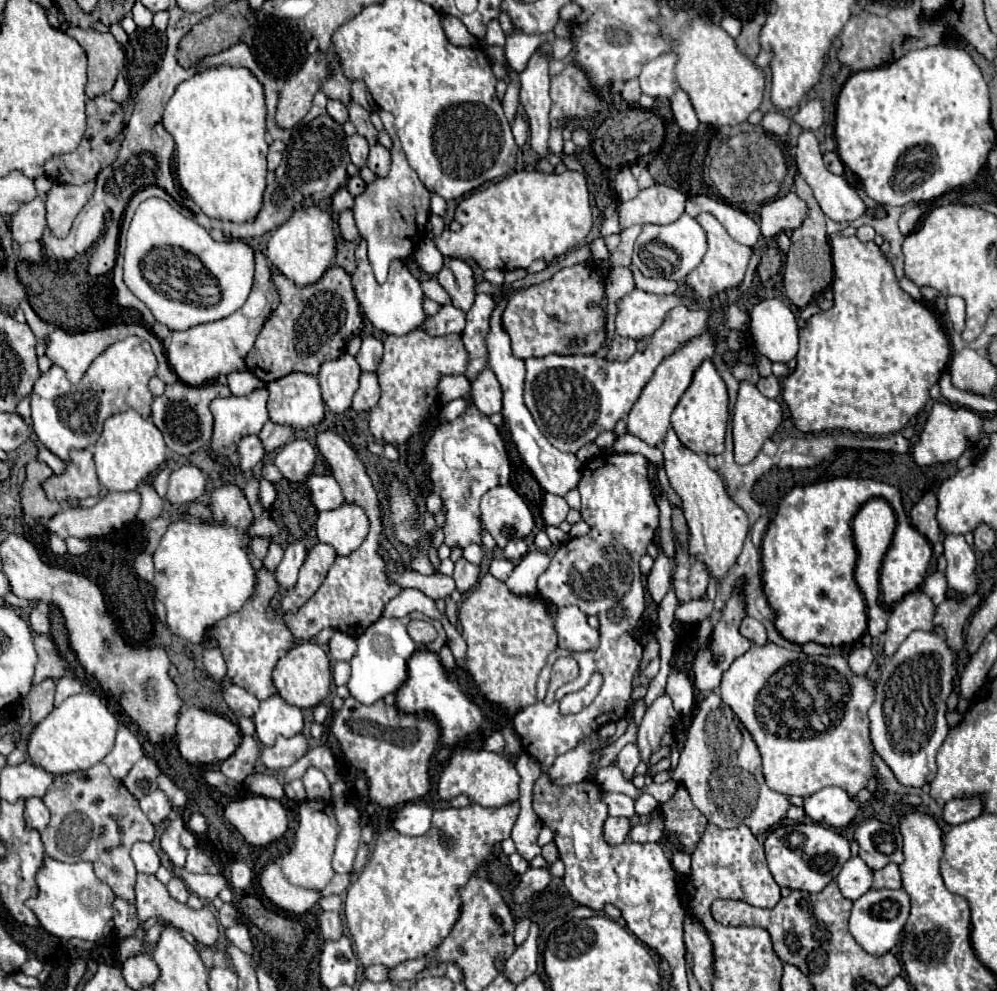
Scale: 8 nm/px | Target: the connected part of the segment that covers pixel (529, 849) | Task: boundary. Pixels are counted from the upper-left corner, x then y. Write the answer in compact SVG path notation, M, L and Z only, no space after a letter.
M520 797L520 815L516 819L516 825L512 829L512 839L516 843L518 853L524 859L532 859L534 855L540 853L540 847L536 843L538 833L542 829L542 821L538 819L538 815L532 811L532 801L530 797Z

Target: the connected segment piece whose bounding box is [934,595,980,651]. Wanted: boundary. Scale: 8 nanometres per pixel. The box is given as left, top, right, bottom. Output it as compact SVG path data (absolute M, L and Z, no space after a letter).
M970 595L962 603L946 599L944 603L934 607L934 623L946 631L948 643L950 643L950 647L954 651L960 651L964 647L962 629L966 627L968 617L978 607L978 603L980 603L980 597L978 595Z

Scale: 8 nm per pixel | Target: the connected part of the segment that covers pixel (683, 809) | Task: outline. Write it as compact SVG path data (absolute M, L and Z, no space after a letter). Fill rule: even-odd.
M678 785L672 799L660 805L660 811L664 817L664 833L660 845L668 847L672 853L694 853L708 821L692 805L686 787ZM672 839L676 841L676 845L672 843Z

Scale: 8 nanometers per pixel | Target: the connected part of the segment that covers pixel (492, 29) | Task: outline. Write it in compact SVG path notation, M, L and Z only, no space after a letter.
M492 19L482 45L504 45L504 43L506 43L506 35L504 35L504 31L500 27L500 21Z

